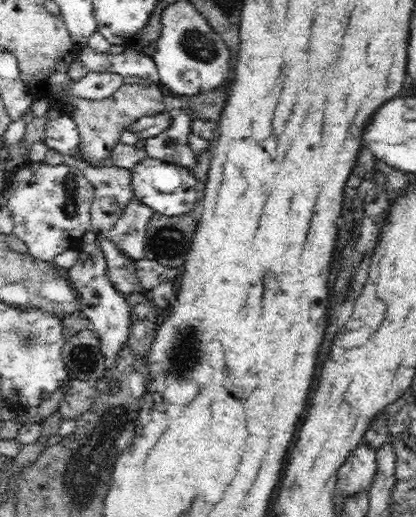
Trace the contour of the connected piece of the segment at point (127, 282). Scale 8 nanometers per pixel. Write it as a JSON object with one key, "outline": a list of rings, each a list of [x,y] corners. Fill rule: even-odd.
{"outline":[[[97,235],[97,241],[106,257],[107,277],[113,281],[115,287],[125,295],[139,290],[140,280],[136,275],[135,262],[122,253],[107,236]]]}

